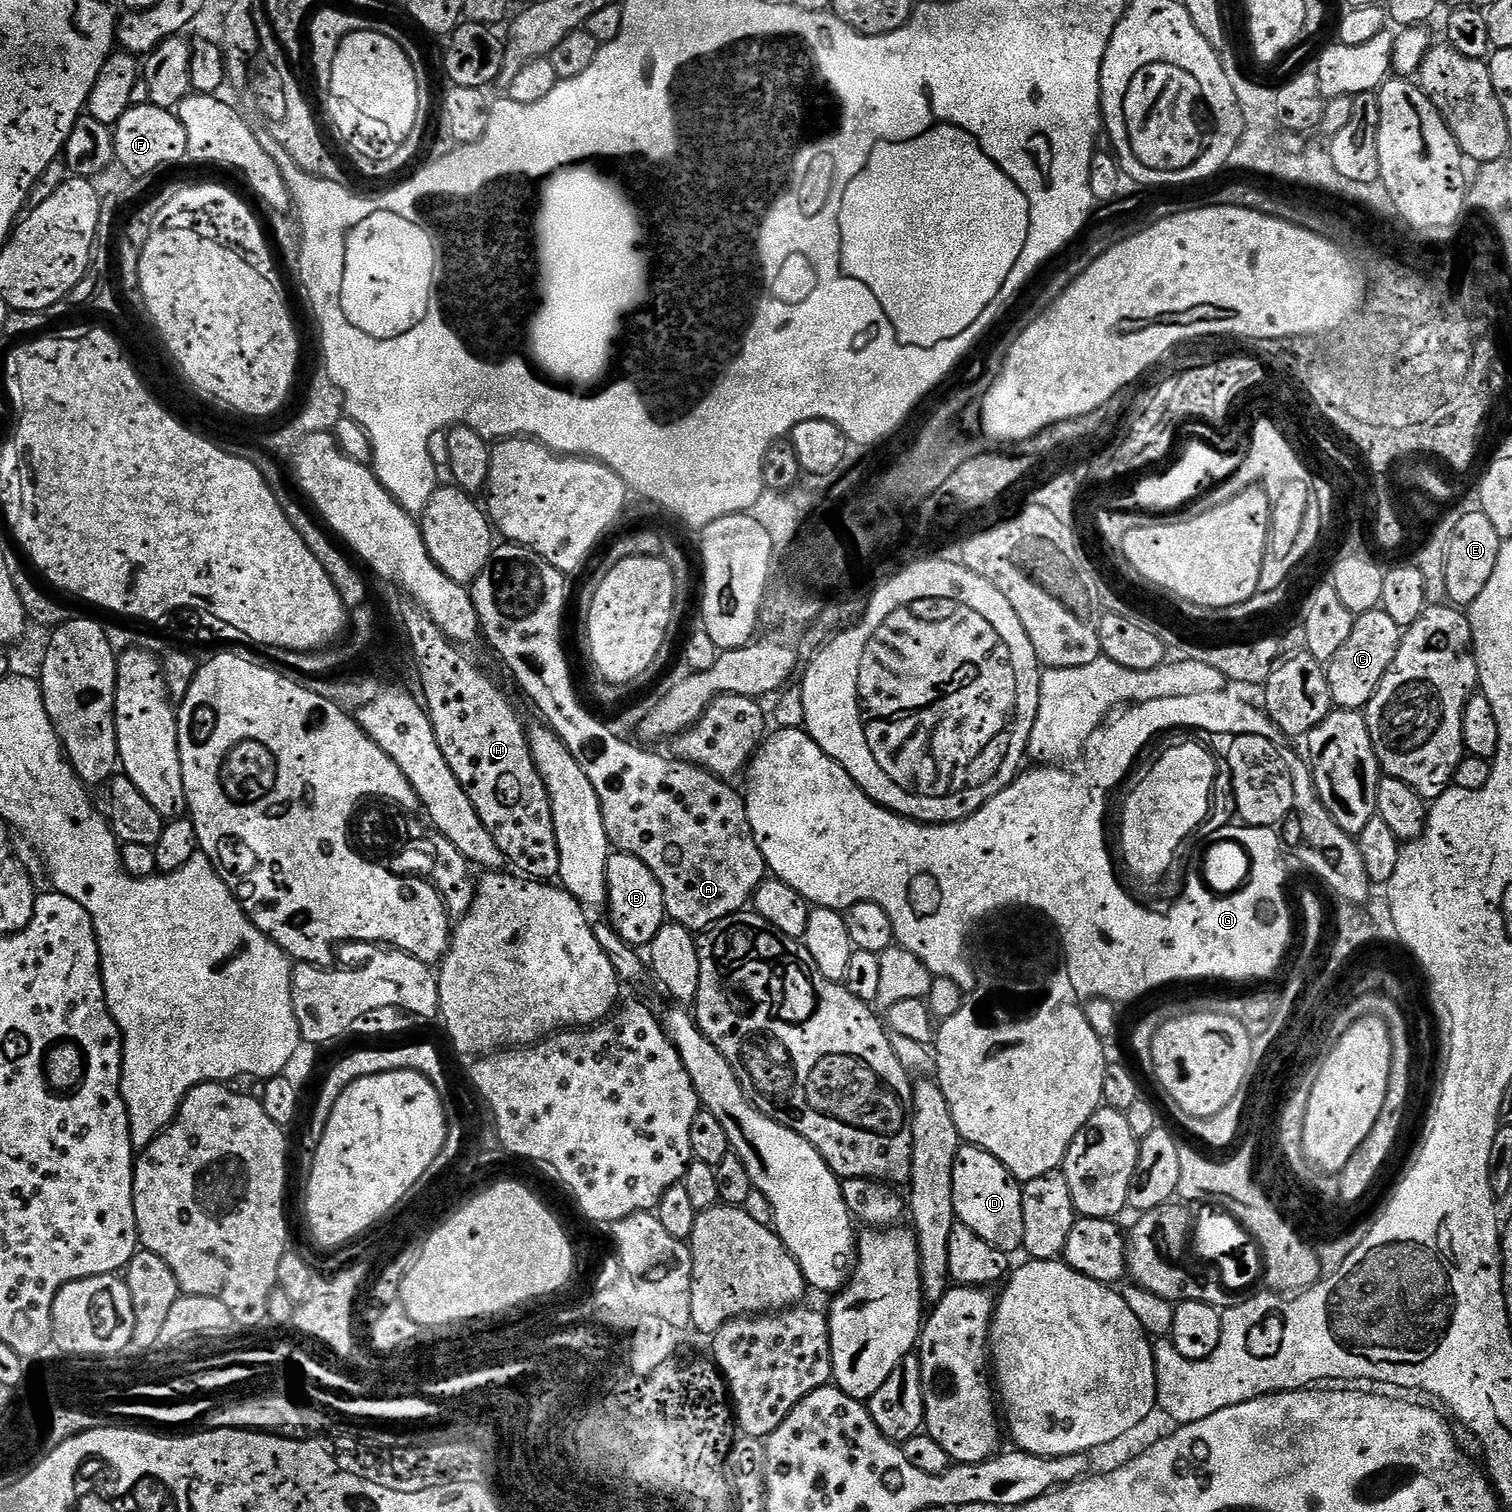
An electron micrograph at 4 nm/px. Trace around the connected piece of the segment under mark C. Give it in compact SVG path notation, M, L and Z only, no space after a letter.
M1383 610L1362 612L1356 616L1354 630L1350 630L1350 638L1334 654L1332 660L1327 661L1326 669L1332 695L1332 703L1337 709L1351 708L1364 710L1378 690L1383 675L1390 669L1398 653L1402 629L1390 614Z

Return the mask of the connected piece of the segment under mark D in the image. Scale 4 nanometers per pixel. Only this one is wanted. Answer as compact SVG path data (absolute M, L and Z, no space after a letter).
M965 1143L954 1158L954 1210L957 1221L974 1230L978 1238L990 1242L990 1246L1000 1248L1009 1254L1015 1254L1016 1251L1019 1253L1023 1249L1021 1181L1012 1176L1010 1170L1006 1170L1006 1166L1002 1166L1002 1162L994 1158L994 1154L977 1148L975 1144Z

